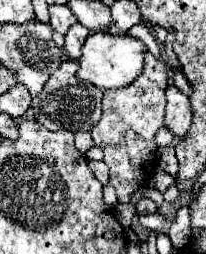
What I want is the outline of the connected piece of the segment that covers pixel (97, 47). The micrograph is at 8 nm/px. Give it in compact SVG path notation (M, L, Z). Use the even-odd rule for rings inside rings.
M90 33L88 39L84 41L82 47L82 57L80 57L80 69L76 71L76 77L82 81L88 81L96 85L98 89L120 89L130 85L140 73L142 73L142 63L144 63L144 43L134 39L134 37L124 37L124 35L110 35L110 33Z

